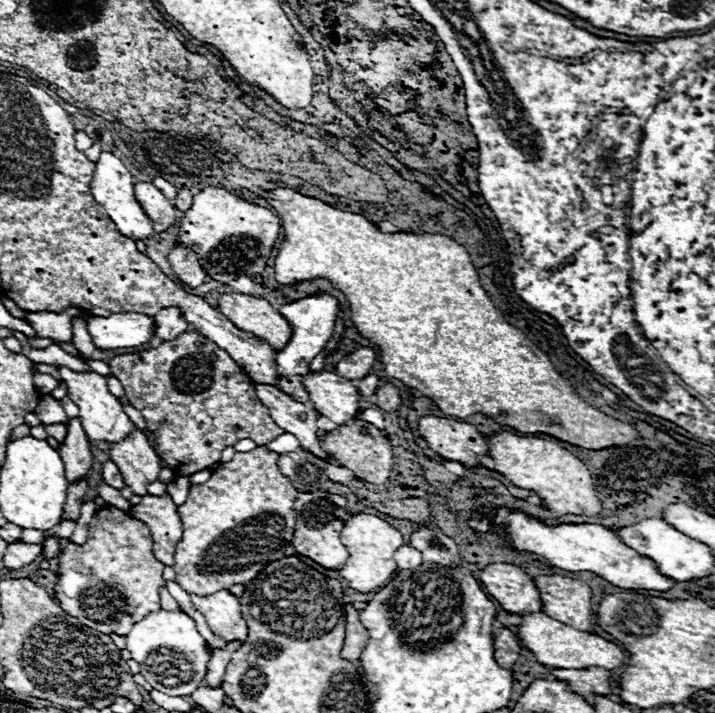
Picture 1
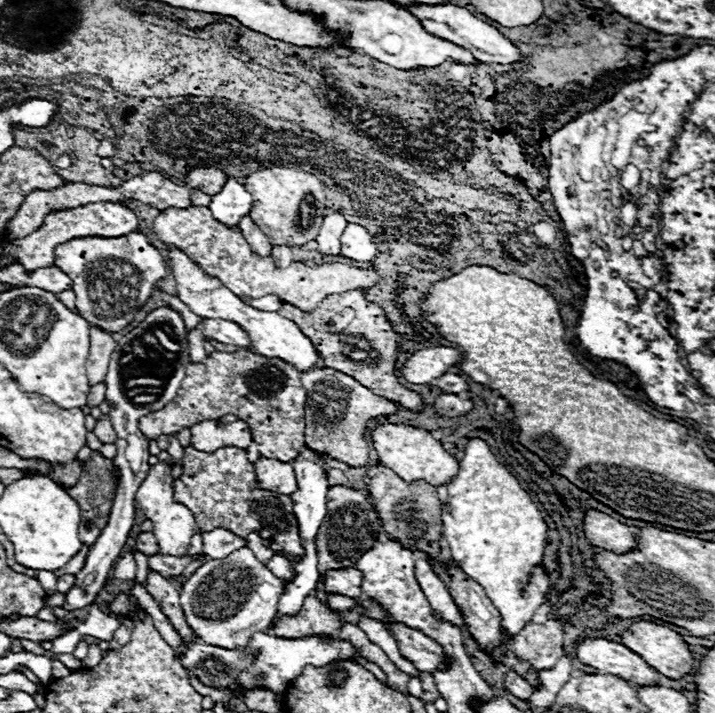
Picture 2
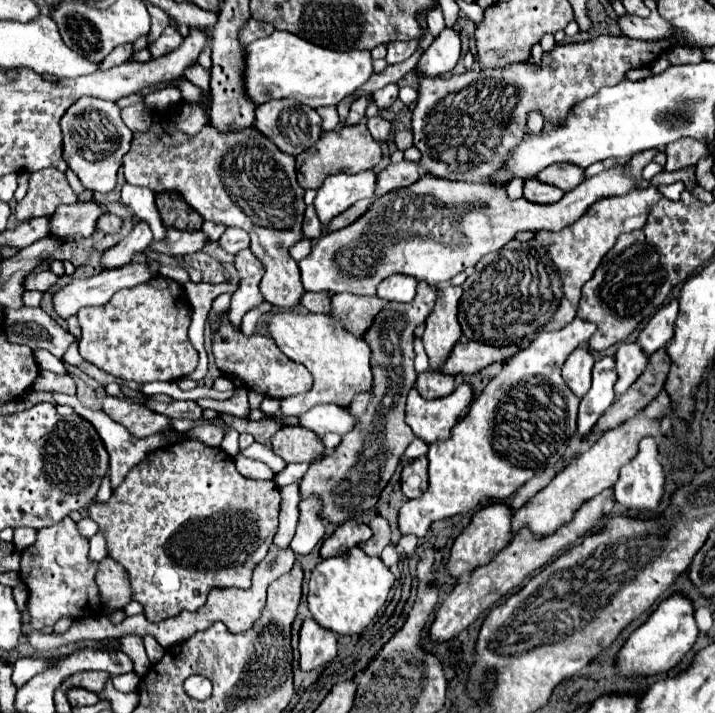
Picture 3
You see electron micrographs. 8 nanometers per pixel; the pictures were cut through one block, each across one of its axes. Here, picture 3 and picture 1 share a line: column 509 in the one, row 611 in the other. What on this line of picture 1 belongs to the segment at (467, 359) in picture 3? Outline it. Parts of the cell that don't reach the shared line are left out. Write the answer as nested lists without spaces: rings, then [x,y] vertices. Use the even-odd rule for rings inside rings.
[[[352,604],[344,606],[346,610],[346,640],[342,648],[342,656],[350,662],[358,660],[366,642],[368,642],[368,630],[358,620],[358,610]]]

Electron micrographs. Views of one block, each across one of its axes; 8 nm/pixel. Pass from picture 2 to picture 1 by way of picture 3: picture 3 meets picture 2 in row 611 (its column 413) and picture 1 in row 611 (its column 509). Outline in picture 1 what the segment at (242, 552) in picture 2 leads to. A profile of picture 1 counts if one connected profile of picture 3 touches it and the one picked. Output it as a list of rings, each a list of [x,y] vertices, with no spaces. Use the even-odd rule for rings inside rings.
[[[218,590],[208,596],[190,596],[192,606],[206,618],[208,626],[226,640],[240,640],[242,644],[248,638],[248,624],[242,616],[240,600],[228,592]]]

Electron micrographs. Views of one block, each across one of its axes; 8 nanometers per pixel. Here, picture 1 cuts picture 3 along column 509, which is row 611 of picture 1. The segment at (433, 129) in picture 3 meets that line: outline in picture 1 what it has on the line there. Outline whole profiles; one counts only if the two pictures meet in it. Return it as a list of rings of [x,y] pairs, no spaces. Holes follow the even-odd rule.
[[[110,506],[96,512],[86,544],[66,544],[60,552],[54,596],[62,610],[102,634],[126,636],[138,620],[162,608],[160,588],[166,586],[162,578],[164,564],[156,560],[152,546],[150,528],[130,512]]]

